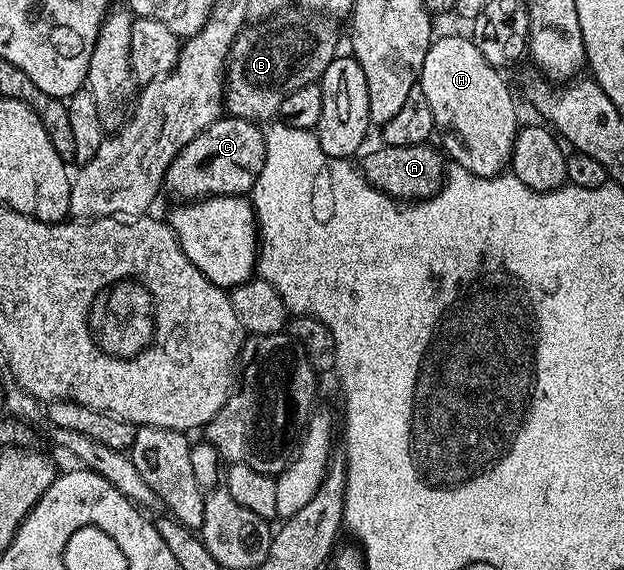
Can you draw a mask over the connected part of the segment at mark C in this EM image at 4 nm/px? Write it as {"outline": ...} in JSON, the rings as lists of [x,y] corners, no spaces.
{"outline":[[[225,114],[183,146],[167,170],[163,188],[181,202],[206,196],[245,196],[252,193],[264,161],[264,131],[252,120]]]}

